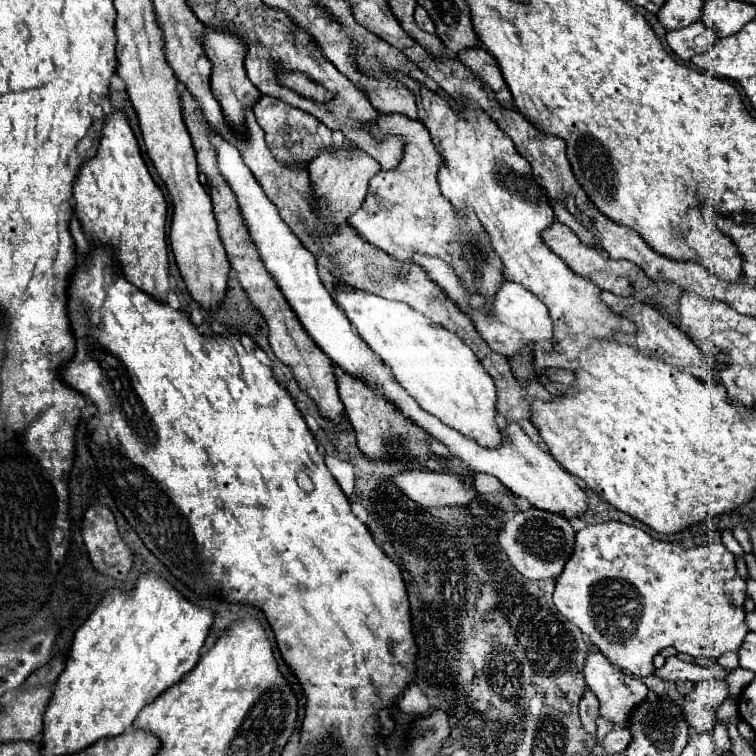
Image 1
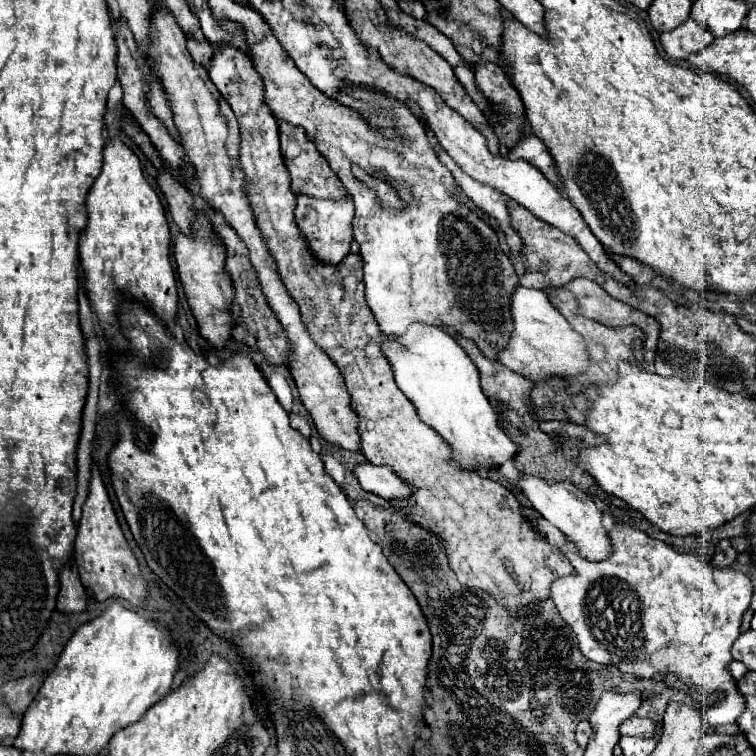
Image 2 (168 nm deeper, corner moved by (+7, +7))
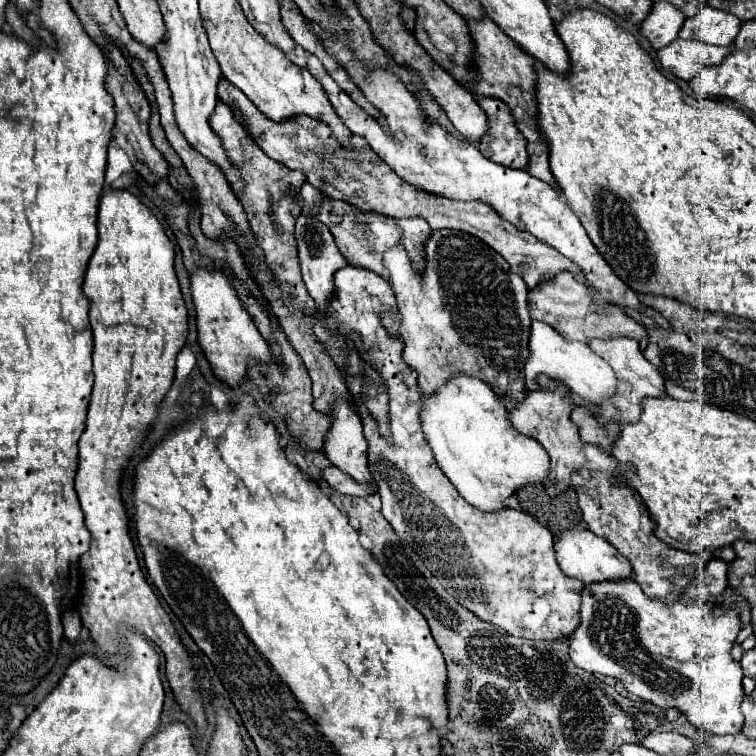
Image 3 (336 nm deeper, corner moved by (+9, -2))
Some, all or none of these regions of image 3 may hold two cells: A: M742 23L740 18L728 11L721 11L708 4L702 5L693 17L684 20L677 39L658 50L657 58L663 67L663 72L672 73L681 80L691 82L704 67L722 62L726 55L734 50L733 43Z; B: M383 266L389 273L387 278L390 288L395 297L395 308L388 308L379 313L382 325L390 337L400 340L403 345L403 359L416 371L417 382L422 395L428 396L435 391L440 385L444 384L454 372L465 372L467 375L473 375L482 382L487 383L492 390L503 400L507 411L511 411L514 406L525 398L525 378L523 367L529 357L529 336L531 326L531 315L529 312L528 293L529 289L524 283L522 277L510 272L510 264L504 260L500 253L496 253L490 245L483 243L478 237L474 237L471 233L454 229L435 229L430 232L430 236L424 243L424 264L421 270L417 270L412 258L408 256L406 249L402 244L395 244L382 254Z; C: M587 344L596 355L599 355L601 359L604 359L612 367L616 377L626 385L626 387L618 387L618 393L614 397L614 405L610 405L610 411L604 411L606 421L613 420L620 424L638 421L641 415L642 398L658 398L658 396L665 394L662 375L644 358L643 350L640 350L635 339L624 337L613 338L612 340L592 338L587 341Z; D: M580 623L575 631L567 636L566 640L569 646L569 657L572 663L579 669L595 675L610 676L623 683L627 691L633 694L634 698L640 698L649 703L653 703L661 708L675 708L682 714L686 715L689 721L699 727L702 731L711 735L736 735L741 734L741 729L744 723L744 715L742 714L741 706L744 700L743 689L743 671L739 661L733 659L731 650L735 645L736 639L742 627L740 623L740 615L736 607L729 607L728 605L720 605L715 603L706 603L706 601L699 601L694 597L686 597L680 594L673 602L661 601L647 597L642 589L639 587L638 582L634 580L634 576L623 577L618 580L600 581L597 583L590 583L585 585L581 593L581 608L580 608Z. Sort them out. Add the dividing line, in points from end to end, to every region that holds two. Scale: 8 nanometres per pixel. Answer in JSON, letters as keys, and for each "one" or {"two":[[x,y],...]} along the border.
{"A":{"two":[[678,37],[697,39],[709,44],[732,48]]},"B":"one","C":"one","D":"one"}

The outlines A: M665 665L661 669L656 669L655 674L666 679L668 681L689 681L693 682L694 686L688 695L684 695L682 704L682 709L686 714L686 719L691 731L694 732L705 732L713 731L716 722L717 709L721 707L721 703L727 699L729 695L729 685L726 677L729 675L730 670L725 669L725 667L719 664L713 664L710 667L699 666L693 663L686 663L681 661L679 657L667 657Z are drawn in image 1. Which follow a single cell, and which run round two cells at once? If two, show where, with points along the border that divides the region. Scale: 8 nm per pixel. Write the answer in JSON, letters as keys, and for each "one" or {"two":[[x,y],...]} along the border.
{"A":{"two":[[723,679],[706,678],[694,684]]}}

